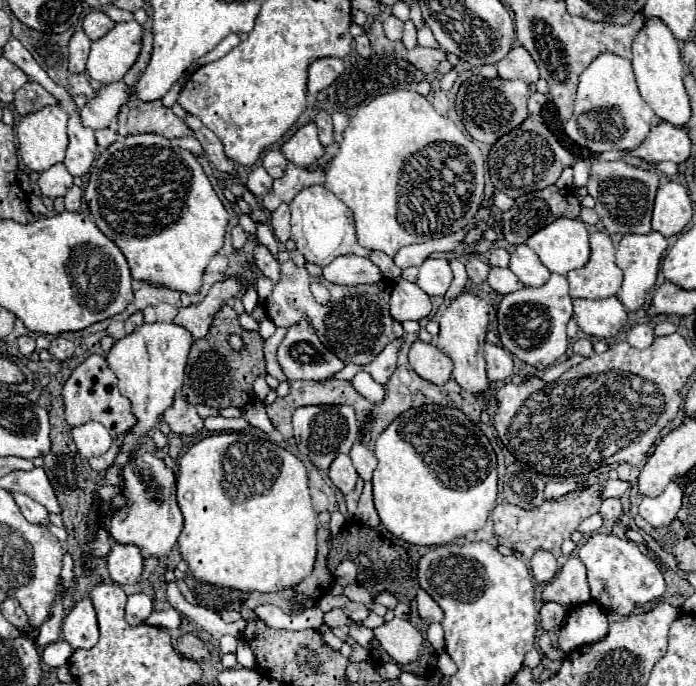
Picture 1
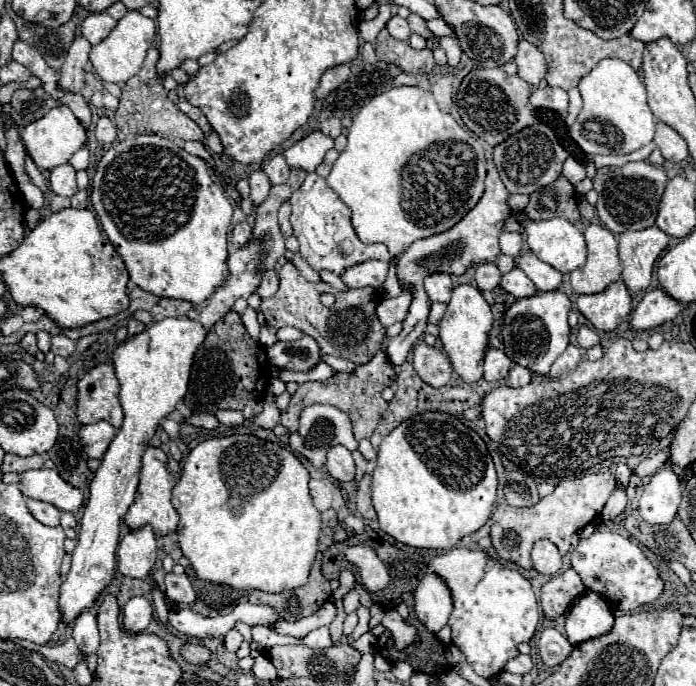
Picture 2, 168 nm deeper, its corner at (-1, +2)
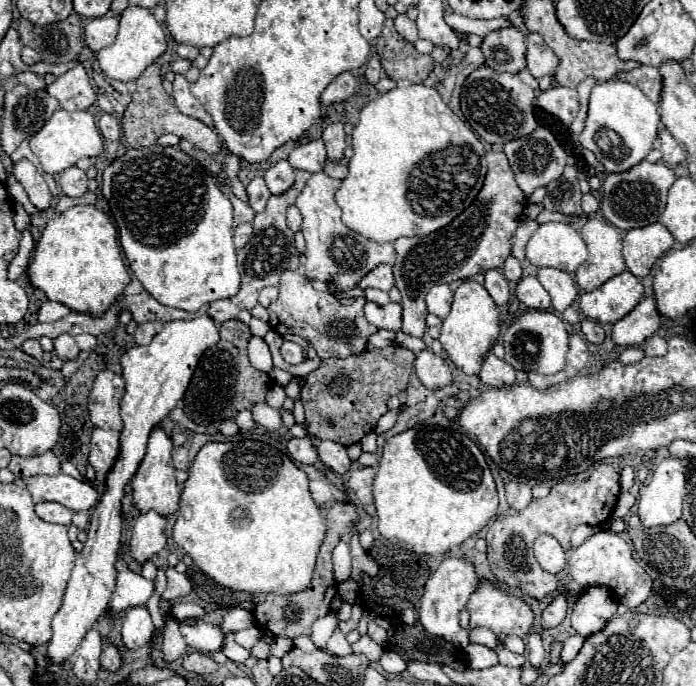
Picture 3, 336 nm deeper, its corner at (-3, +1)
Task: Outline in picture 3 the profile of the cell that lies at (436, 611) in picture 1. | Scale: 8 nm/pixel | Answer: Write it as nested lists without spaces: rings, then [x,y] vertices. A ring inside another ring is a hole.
[[[447,557],[437,571],[429,577],[429,581],[425,583],[425,593],[421,599],[421,611],[419,611],[419,619],[421,625],[437,637],[443,637],[447,641],[451,641],[457,647],[467,647],[469,645],[469,635],[467,631],[459,625],[459,613],[465,609],[467,599],[471,597],[471,593],[475,593],[475,589],[479,587],[479,575],[475,571],[475,565],[471,559],[467,557]]]

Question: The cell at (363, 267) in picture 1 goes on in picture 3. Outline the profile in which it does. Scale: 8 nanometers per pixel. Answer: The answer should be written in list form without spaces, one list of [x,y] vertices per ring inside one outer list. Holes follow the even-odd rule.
[[[379,265],[359,281],[359,287],[363,287],[363,289],[375,287],[381,291],[391,291],[393,285],[395,285],[395,281],[393,281],[391,265]]]

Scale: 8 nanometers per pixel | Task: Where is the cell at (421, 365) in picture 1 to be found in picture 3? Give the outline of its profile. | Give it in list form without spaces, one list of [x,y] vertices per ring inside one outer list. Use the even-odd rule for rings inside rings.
[[[431,349],[417,353],[415,359],[415,375],[427,389],[441,389],[451,383],[451,369],[447,361],[435,355]]]

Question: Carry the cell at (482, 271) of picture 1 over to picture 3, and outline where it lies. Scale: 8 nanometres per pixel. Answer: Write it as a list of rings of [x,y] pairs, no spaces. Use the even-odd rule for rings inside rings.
[[[491,269],[485,273],[485,289],[489,291],[489,295],[493,297],[493,301],[497,305],[505,305],[511,297],[509,281],[505,279],[505,275],[499,269]]]

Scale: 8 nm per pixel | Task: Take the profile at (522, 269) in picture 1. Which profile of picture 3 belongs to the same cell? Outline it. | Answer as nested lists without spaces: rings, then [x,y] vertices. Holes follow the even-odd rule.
[[[543,267],[543,269],[539,269],[537,279],[541,281],[541,285],[551,295],[553,309],[559,311],[559,313],[563,313],[569,305],[573,305],[573,301],[579,295],[573,277],[569,273],[565,273],[565,271],[551,269],[551,267]]]

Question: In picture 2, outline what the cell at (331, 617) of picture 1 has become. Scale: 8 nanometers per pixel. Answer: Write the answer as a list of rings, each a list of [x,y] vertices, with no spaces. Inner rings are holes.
[[[341,602],[341,604],[335,604],[335,606],[337,606],[337,616],[333,618],[329,630],[331,630],[333,642],[339,642],[339,640],[343,638],[343,620],[345,620],[347,614],[345,614],[345,610],[343,610],[343,602]]]

